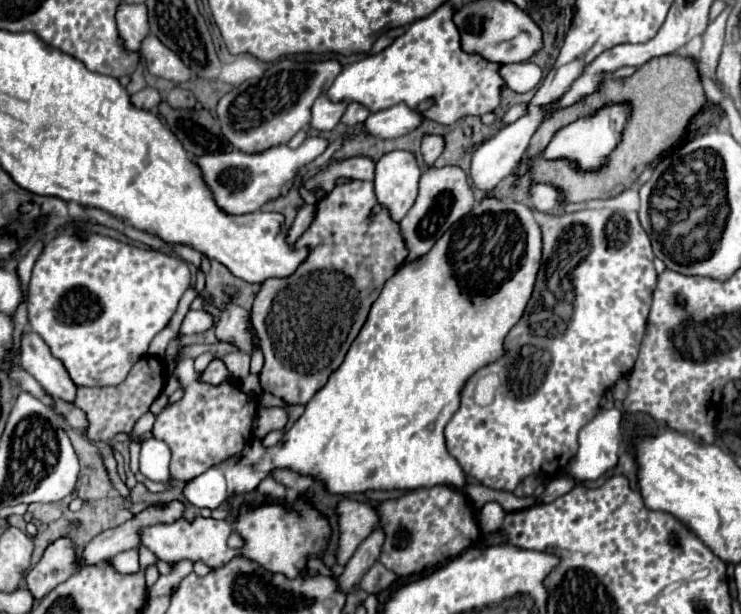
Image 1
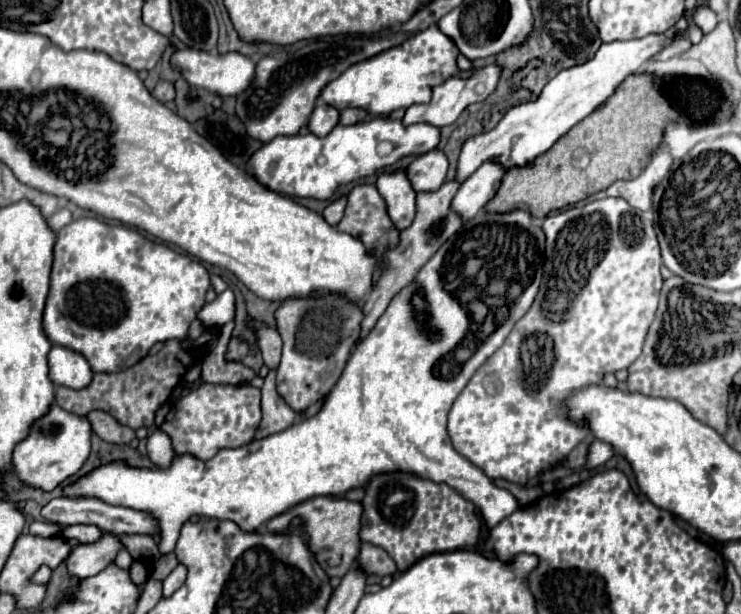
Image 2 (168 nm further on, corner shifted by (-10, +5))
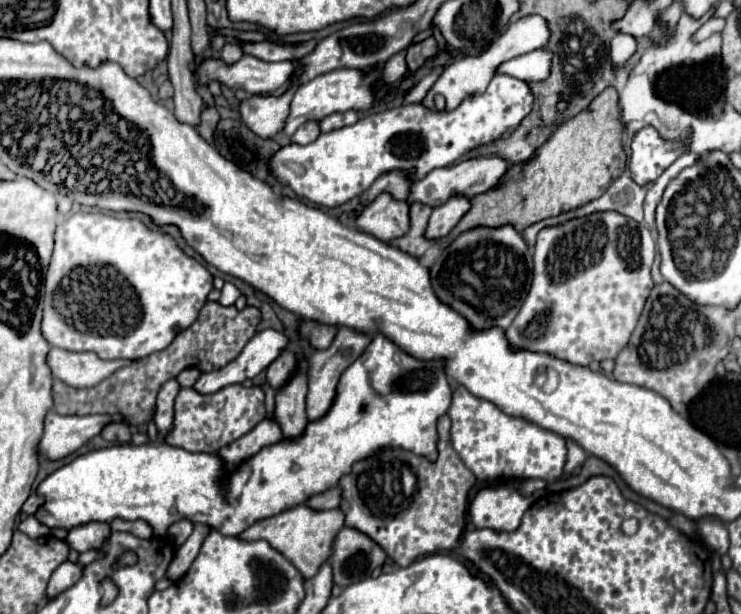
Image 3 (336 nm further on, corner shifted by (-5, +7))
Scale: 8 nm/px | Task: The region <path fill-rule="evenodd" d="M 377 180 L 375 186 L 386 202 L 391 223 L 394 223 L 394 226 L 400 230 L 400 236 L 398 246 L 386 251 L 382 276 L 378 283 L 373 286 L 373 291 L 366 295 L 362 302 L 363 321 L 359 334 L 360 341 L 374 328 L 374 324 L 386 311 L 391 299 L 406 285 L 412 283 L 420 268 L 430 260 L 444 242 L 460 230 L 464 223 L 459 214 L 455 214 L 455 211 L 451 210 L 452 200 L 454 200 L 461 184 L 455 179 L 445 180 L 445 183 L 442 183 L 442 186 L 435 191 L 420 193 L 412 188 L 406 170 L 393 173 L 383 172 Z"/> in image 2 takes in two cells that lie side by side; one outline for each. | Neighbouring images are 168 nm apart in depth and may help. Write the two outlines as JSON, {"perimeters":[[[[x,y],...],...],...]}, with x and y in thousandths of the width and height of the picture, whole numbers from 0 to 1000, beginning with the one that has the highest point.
{"perimeters":[[[[548,277],[517,280],[509,293],[506,303],[521,329],[528,363],[543,378],[553,368],[563,347],[563,311],[556,306]]],[[[614,292],[601,293],[601,298],[596,298],[596,303],[587,311],[563,314],[563,347],[559,358],[549,373],[540,378],[537,401],[521,409],[516,450],[510,461],[503,466],[503,474],[494,480],[489,492],[490,523],[484,544],[486,555],[505,534],[505,528],[521,507],[528,487],[548,464],[556,461],[567,436],[580,423],[599,394],[614,383],[625,368],[623,355],[609,342],[610,326],[613,326],[621,300],[622,296],[617,296]]]]}

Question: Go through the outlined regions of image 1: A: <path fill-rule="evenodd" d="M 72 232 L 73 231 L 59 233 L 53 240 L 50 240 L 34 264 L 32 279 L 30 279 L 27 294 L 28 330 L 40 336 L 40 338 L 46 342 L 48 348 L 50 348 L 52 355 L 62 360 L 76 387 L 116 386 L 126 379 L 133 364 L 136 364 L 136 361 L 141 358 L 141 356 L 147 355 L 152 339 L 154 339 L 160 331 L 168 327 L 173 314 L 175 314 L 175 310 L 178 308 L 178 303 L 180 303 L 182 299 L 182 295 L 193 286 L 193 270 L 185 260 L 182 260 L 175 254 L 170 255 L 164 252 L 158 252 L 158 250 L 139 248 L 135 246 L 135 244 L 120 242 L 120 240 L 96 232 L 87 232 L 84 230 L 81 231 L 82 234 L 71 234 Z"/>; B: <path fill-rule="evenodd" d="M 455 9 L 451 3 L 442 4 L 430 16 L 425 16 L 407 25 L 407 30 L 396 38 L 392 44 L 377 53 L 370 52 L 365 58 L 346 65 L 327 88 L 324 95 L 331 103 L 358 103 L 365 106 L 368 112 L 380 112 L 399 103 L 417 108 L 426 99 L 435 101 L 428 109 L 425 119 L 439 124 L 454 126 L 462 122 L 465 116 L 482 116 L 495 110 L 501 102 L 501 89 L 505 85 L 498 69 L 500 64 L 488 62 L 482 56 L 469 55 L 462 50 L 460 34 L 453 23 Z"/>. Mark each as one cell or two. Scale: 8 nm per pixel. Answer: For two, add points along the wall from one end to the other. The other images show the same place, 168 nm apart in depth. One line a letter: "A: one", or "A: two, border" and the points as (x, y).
A: one
B: one

